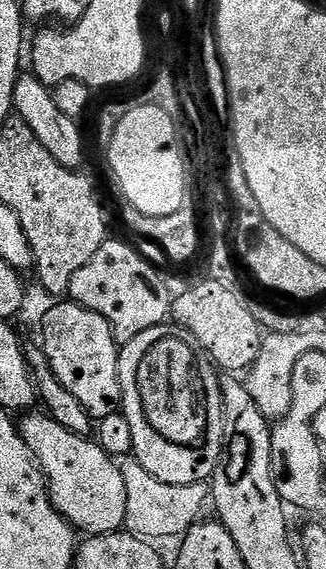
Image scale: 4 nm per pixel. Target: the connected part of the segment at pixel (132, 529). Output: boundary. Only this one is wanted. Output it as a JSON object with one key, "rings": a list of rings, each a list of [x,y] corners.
{"rings":[[[127,459],[119,465],[121,479],[125,479],[125,526],[126,532],[135,534],[152,543],[159,543],[162,537],[182,538],[183,534],[200,520],[203,504],[208,504],[209,489],[206,484],[174,485],[153,479],[145,467],[134,459]]]}

